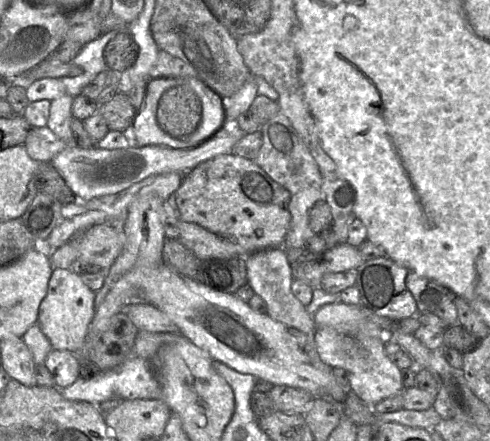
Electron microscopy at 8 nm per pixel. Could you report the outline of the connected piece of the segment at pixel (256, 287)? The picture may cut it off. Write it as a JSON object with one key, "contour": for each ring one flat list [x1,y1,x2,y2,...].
{"contour":[[283,247,269,248,249,253,245,256,245,262,248,284,252,287,255,294,266,302,267,315,287,327,294,327,305,333,307,342,303,351,316,368,324,369,326,364,321,361,315,346,316,325,314,319,310,317,306,307,293,295,291,290,293,278,285,249]]}

